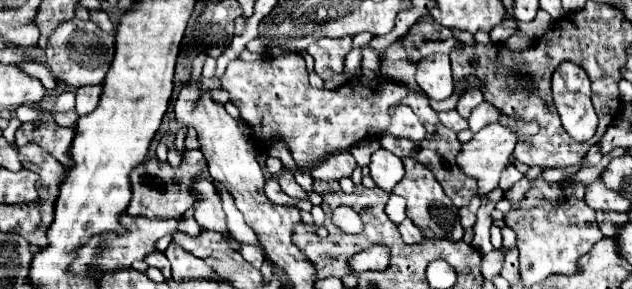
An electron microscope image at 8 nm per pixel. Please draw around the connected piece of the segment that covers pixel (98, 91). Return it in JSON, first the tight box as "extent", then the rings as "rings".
{"extent":[75,85,102,116],"rings":[[[84,85],[75,93],[75,110],[79,116],[85,116],[93,112],[99,104],[99,96],[102,94],[102,85]]]}

